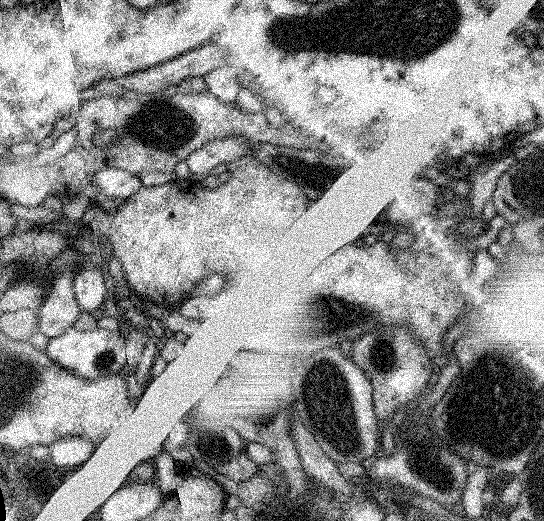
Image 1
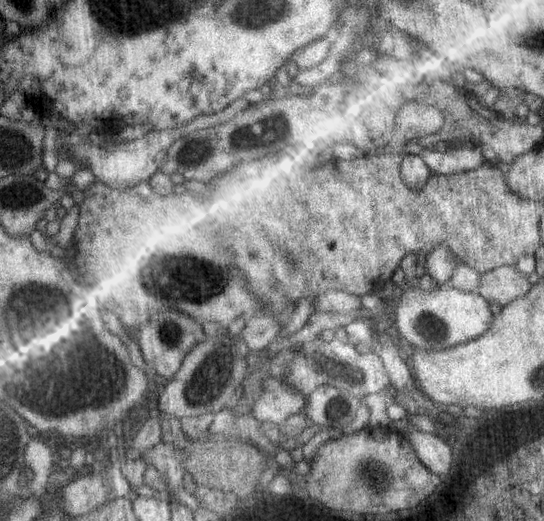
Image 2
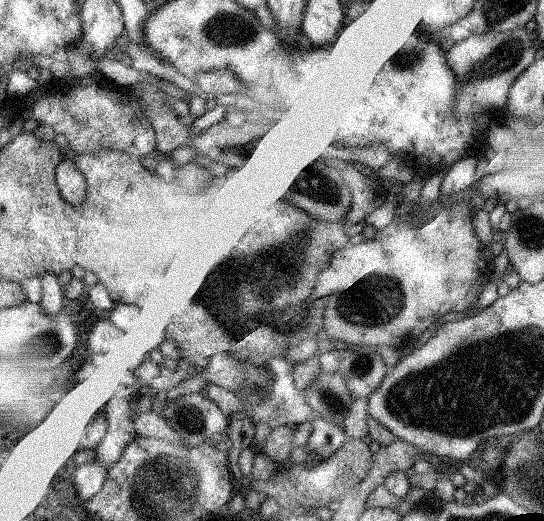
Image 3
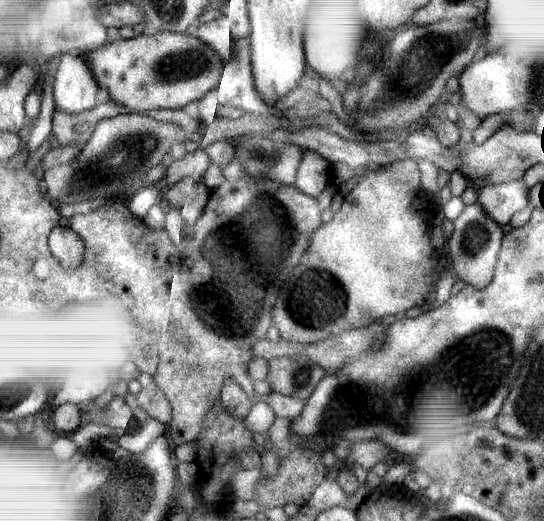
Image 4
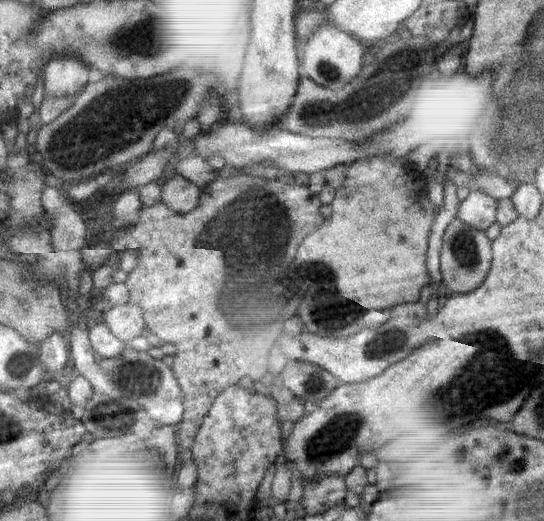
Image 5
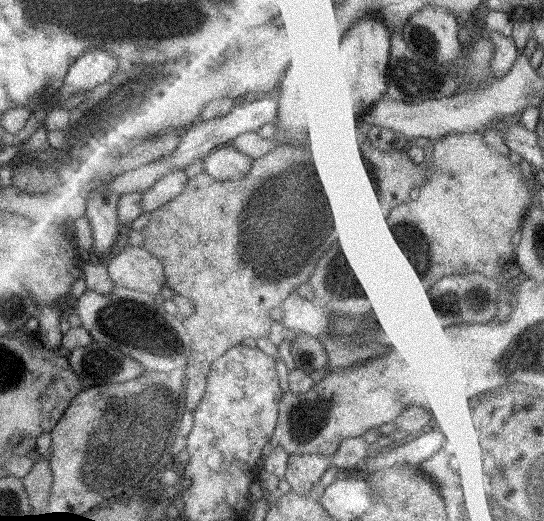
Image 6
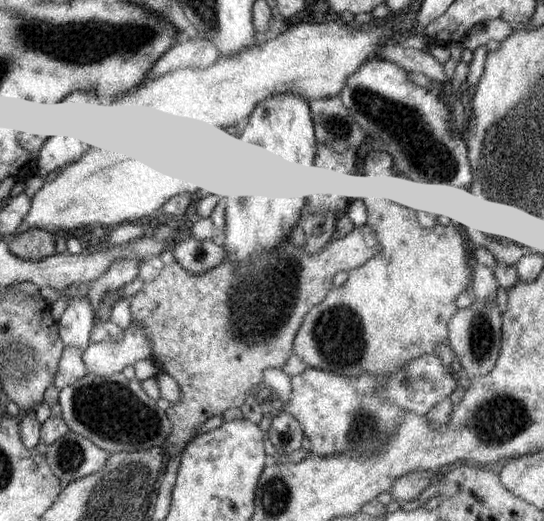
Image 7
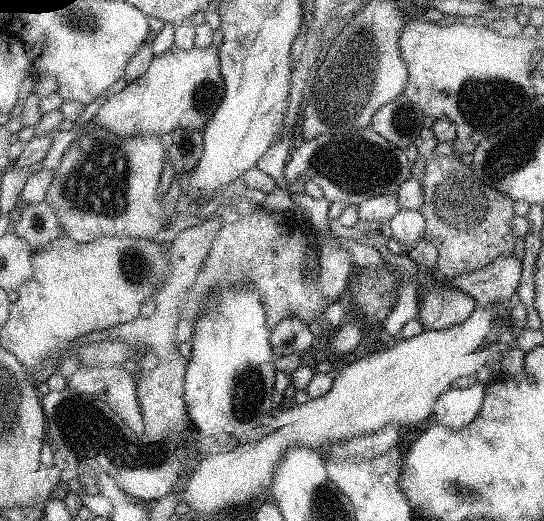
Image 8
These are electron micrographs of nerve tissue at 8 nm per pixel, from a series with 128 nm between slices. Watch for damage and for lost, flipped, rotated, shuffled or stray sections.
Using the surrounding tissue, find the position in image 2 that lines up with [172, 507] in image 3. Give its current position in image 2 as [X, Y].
[359, 496]

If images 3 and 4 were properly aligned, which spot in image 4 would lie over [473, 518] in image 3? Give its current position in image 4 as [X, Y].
[431, 519]

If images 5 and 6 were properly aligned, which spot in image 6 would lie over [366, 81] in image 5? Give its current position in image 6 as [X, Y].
[451, 54]

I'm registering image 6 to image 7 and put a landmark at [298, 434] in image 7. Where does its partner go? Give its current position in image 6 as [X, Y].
[316, 363]

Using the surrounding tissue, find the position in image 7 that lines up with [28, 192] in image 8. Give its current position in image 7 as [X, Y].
[443, 427]

